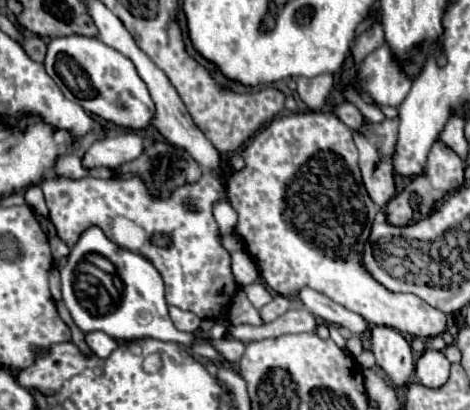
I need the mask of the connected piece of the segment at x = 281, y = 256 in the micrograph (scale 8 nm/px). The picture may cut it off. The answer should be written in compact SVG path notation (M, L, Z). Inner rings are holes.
M294 112L280 116L248 142L242 156L246 168L232 172L226 180L228 202L238 212L236 234L242 238L246 252L258 262L262 280L274 292L296 296L300 288L310 286L360 314L370 324L390 326L418 338L432 338L446 332L448 318L444 312L428 306L418 296L388 292L360 266L362 246L368 240L370 226L380 208L364 190L352 130L338 116L330 112Z

